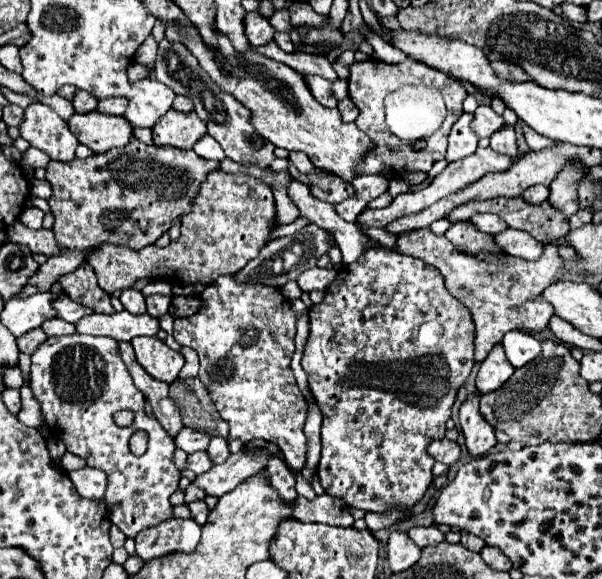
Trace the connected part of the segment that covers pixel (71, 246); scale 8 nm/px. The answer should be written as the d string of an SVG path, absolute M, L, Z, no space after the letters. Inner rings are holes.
M132 138L128 146L112 148L106 154L94 154L86 160L74 158L70 162L50 162L46 166L46 180L52 184L54 194L48 202L56 218L54 234L62 252L58 256L50 256L48 262L42 264L34 276L30 276L26 288L22 288L22 292L16 298L28 298L38 292L48 292L50 286L60 276L76 270L86 260L84 254L90 248L96 248L104 242L130 246L134 250L154 244L164 232L168 232L170 222L174 218L180 218L184 216L184 212L188 212L188 202L196 196L206 174L216 168L218 168L218 162L200 158L194 150L178 150L170 146L148 146L136 138Z

